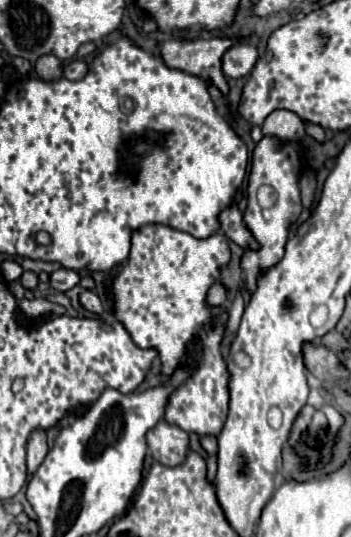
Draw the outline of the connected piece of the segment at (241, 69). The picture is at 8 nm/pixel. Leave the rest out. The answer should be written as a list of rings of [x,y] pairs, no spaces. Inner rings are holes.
[[[241,42],[235,44],[233,48],[229,48],[229,52],[225,52],[225,60],[223,60],[223,74],[227,78],[243,78],[251,72],[251,68],[257,62],[257,48]]]

